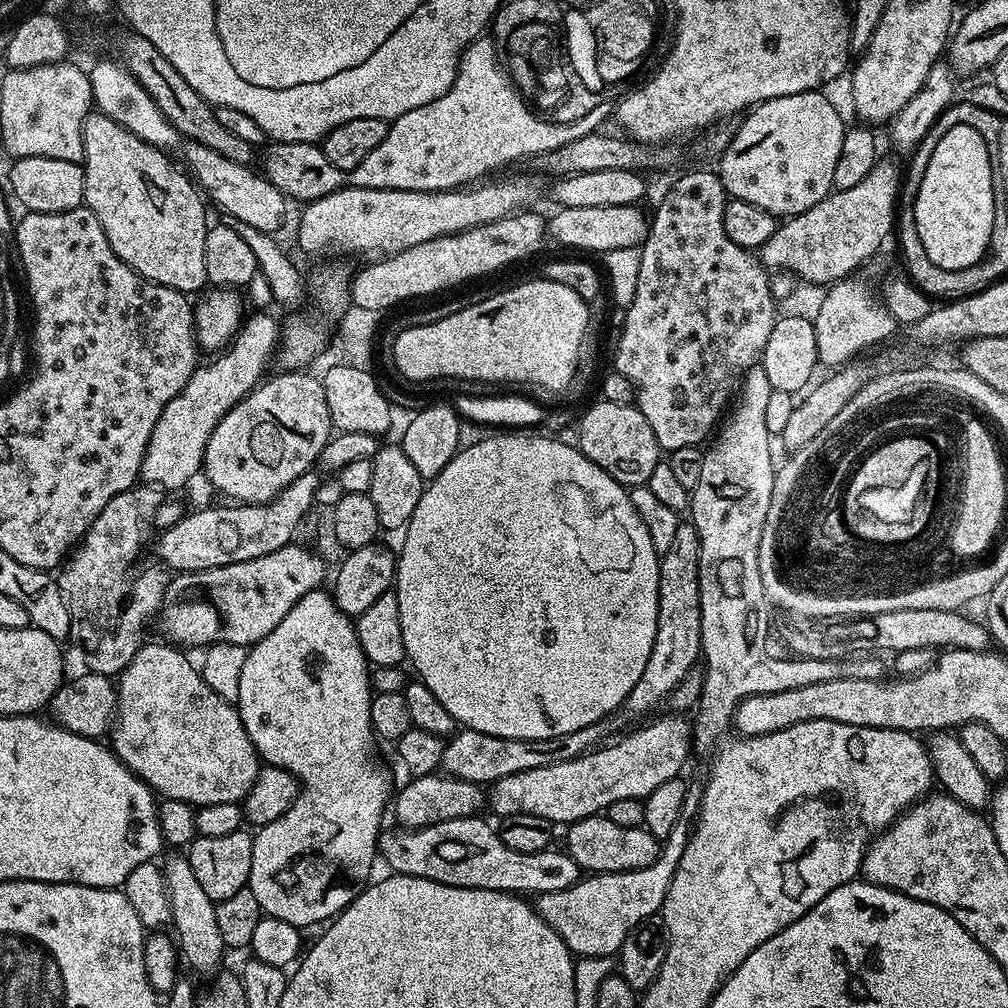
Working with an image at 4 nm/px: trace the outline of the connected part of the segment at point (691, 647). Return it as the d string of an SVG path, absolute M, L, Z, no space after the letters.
M682 522L670 550L660 557L660 577L658 578L658 630L654 634L654 650L650 650L650 659L646 661L646 670L642 678L630 690L624 700L622 712L632 716L635 712L644 712L647 708L656 708L671 697L672 691L693 675L695 666L701 659L702 642L702 606L700 605L700 543L698 530L691 522Z

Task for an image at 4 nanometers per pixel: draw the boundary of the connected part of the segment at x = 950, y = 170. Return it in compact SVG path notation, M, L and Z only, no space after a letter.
M954 126L954 130L946 130L945 136L938 138L930 166L926 166L926 174L922 178L922 186L914 195L914 222L918 226L918 238L922 238L922 250L926 250L926 258L930 258L936 268L947 272L975 269L988 249L990 234L996 231L998 188L994 183L994 158L986 150L986 142L982 142L982 134L978 134L974 126Z

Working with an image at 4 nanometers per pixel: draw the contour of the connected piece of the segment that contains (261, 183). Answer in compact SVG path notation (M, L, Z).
M189 143L188 160L192 163L191 171L196 171L195 179L199 187L206 193L207 199L220 207L219 211L226 215L234 215L255 230L275 234L289 215L289 201L279 192L255 167L230 162L230 158L222 158L214 150L206 150L206 146Z

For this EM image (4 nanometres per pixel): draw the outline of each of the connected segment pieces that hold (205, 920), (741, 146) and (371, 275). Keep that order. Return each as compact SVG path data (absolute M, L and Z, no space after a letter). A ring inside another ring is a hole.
M172 854L168 861L163 861L164 881L168 887L170 910L172 911L171 927L176 928L174 939L178 945L179 955L196 972L212 974L221 967L220 959L226 955L222 942L222 934L218 931L218 918L216 917L216 904L202 890L194 870L190 870L187 855Z
M817 90L786 94L777 100L764 100L743 117L745 120L740 128L738 124L733 131L730 146L726 146L718 158L718 175L731 199L750 202L750 206L758 206L771 216L787 218L810 210L810 206L818 206L818 202L830 195L833 191L834 166L838 162L838 154L842 154L846 121L824 94Z
M521 210L516 213L515 216L507 216L501 220L495 220L489 224L483 224L477 228L471 228L470 230L462 230L458 234L450 234L449 236L439 236L434 238L430 242L422 242L418 246L412 246L410 248L404 248L401 252L393 252L391 254L385 255L383 258L377 259L380 260L377 264L372 264L369 268L364 268L360 273L353 275L350 280L350 304L354 307L362 307L363 309L376 310L381 314L387 313L387 308L396 308L399 309L401 306L399 304L404 304L407 300L416 300L419 301L421 298L436 298L441 294L447 293L449 290L456 290L456 287L459 284L464 284L467 280L476 280L479 276L488 276L491 272L496 272L499 268L504 268L507 264L516 264L519 260L524 260L527 256L532 256L540 247L543 246L544 240L546 241L546 220L543 216L540 217L538 213L532 212L533 210Z

